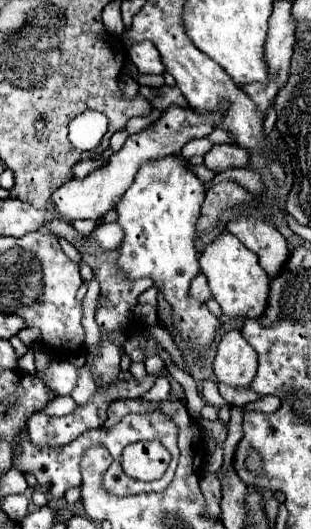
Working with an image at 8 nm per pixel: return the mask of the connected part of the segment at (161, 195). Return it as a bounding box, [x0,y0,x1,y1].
[115,157,221,356]

